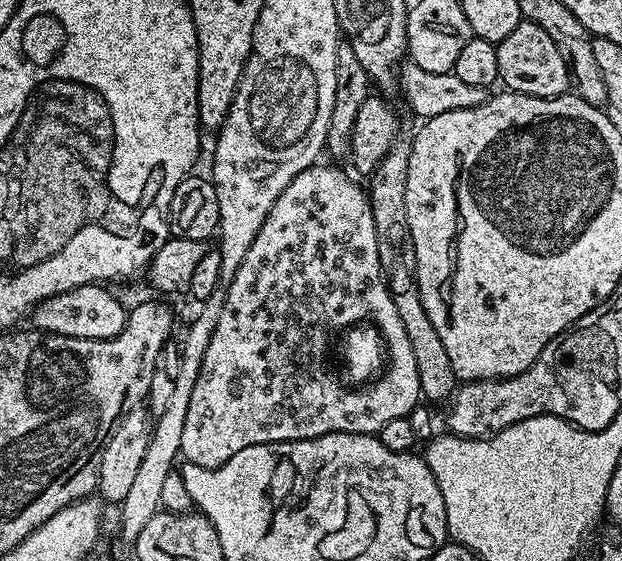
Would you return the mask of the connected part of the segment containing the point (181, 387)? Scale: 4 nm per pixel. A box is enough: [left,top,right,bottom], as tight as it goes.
[119,288,225,544]

